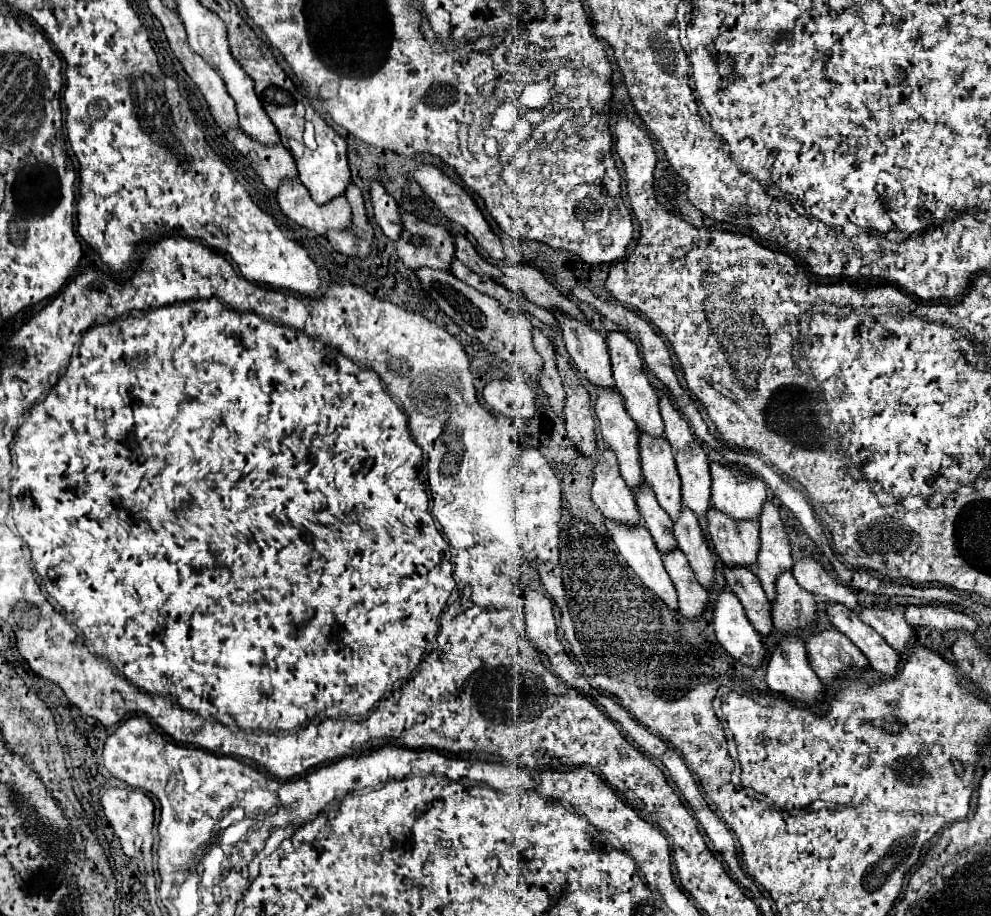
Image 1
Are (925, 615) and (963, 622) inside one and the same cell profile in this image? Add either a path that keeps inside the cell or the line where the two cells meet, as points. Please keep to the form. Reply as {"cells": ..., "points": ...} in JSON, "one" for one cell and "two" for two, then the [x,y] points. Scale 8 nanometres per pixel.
{"cells":"one","points":[[944,613]]}

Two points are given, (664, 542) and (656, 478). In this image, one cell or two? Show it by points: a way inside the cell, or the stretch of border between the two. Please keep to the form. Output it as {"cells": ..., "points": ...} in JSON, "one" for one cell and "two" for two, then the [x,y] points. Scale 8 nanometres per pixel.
{"cells":"two","points":[[644,483],[647,483],[653,489],[657,502],[659,502],[661,508],[665,510],[665,512],[669,514],[669,516],[674,521]]}

